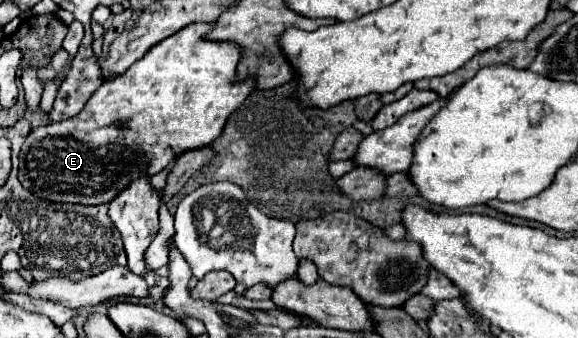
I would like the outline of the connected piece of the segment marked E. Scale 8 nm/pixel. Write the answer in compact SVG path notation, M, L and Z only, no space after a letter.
M211 23L187 25L183 31L159 41L141 61L137 61L127 73L105 81L85 103L79 115L61 123L43 125L33 129L19 153L19 181L25 189L33 191L45 201L55 203L79 203L79 205L101 205L109 203L131 179L139 175L157 175L167 169L177 155L207 147L221 135L223 125L231 111L255 91L251 79L235 83L235 71L241 49L235 43L207 41L205 35L211 31Z

